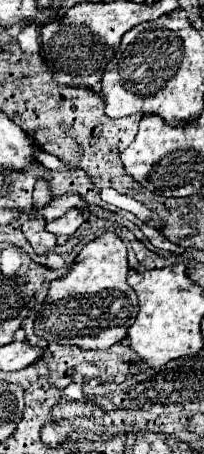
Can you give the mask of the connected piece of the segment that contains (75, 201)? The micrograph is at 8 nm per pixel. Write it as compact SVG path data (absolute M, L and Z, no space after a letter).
M76 193L54 197L42 211L32 211L32 213L34 213L34 217L40 217L42 215L46 221L54 221L56 217L62 217L72 207L76 207L76 209L80 209L80 211L84 211L84 213L90 215L86 201L80 195L76 195Z

